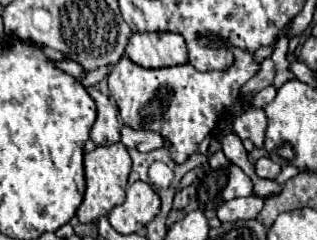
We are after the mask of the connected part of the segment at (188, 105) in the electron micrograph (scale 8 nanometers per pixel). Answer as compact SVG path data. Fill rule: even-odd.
M235 50L235 60L225 70L199 72L191 64L167 68L143 68L127 56L109 72L109 94L119 106L123 124L135 130L153 130L169 142L169 154L175 164L189 160L199 144L215 132L225 110L239 98L241 86L259 72L261 62L247 50Z

